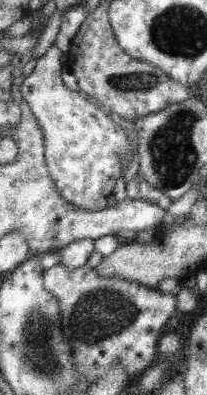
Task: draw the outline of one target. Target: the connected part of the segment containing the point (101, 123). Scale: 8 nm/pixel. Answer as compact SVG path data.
M53 43L46 53L35 61L32 73L25 77L20 85L21 96L43 131L45 162L59 194L76 207L86 211L100 211L107 207L108 197L112 195L116 181L123 175L120 160L131 160L131 139L128 138L123 125L120 127L115 124L106 114L106 110L86 99L79 91L72 91L66 87L60 77L63 64L60 57L60 49Z

